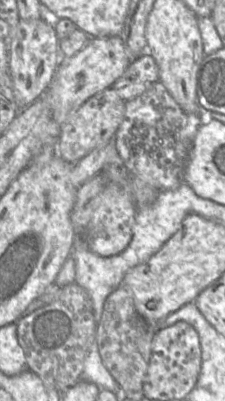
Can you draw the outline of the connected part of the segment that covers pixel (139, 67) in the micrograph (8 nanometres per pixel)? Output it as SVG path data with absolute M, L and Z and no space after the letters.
M144 52L137 58L133 58L120 78L111 86L118 95L128 101L148 87L159 81L159 69L153 56Z

